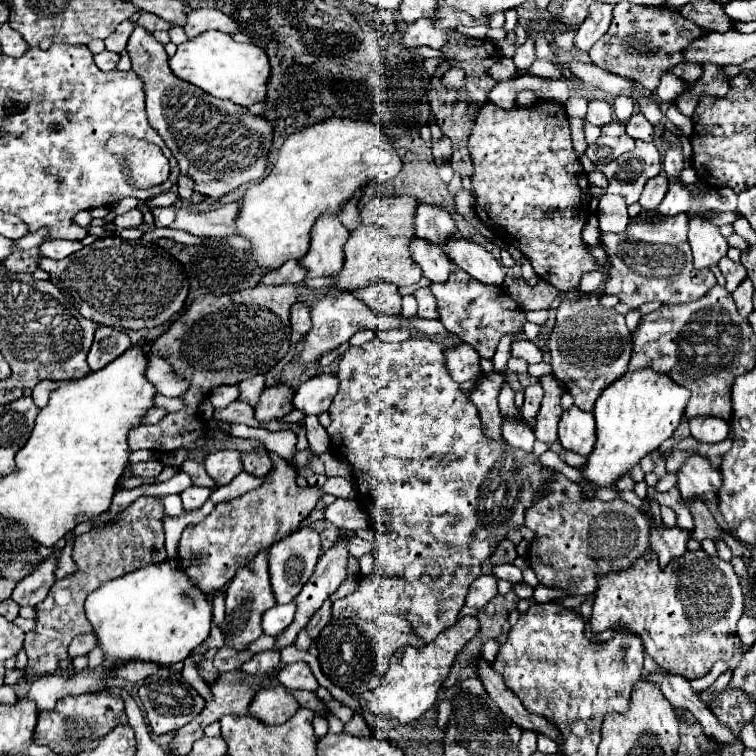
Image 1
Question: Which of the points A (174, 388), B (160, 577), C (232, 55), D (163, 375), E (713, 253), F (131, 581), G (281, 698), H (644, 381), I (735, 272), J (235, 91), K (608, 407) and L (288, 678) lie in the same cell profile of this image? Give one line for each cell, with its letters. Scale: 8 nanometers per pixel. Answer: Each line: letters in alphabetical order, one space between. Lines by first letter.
A D
B F
C J
E
G
H K
I
L

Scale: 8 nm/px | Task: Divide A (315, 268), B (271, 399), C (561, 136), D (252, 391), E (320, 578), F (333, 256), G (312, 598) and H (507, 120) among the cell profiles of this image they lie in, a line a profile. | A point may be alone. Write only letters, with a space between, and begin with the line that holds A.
A F
B
C H
D
E G

